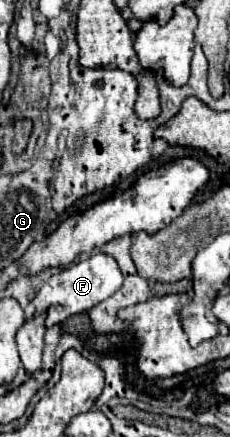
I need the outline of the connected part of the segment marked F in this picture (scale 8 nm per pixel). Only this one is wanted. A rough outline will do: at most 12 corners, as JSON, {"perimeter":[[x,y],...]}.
{"perimeter":[[97,253],[51,275],[31,303],[45,325],[85,313],[121,289]]}

